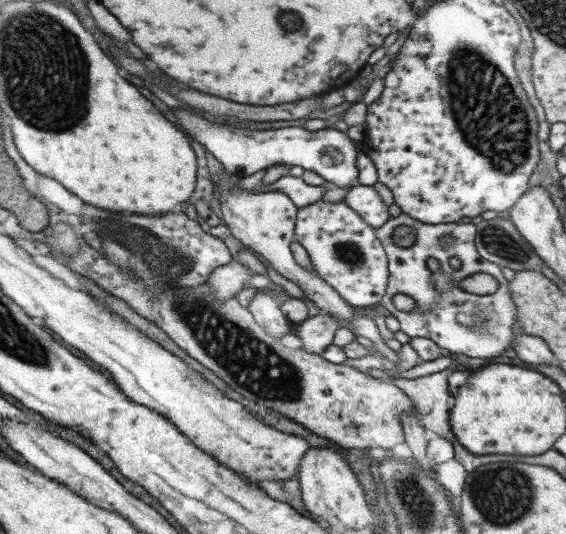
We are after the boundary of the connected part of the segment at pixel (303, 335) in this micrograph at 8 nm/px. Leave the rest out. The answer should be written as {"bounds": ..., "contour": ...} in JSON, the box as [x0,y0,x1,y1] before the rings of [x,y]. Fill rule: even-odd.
{"bounds":[294,313,339,355],"contour":[[[323,313],[307,318],[305,322],[299,322],[294,326],[295,336],[303,343],[302,348],[317,355],[333,344],[335,330],[339,327],[333,318]]]}

